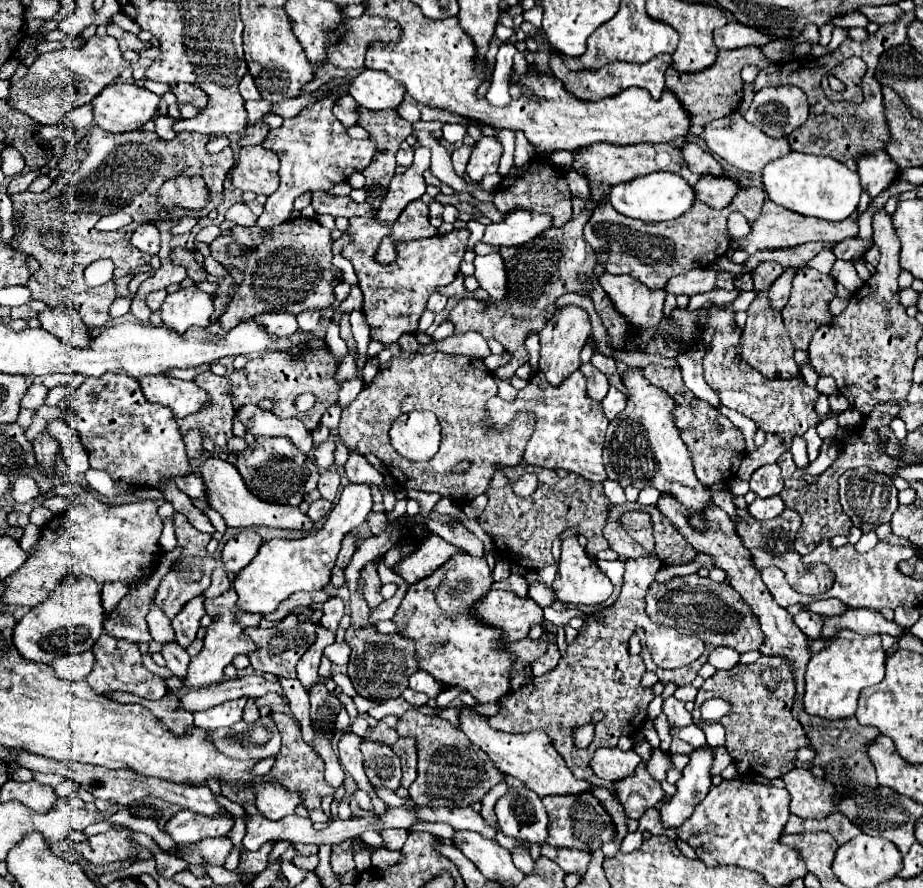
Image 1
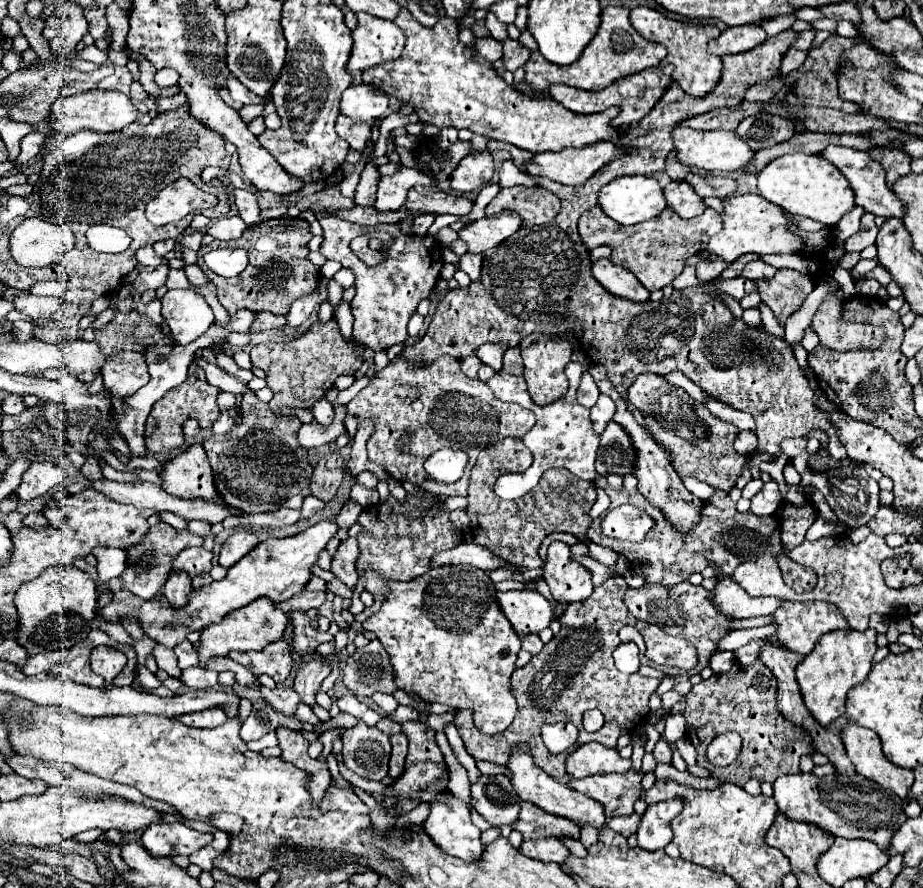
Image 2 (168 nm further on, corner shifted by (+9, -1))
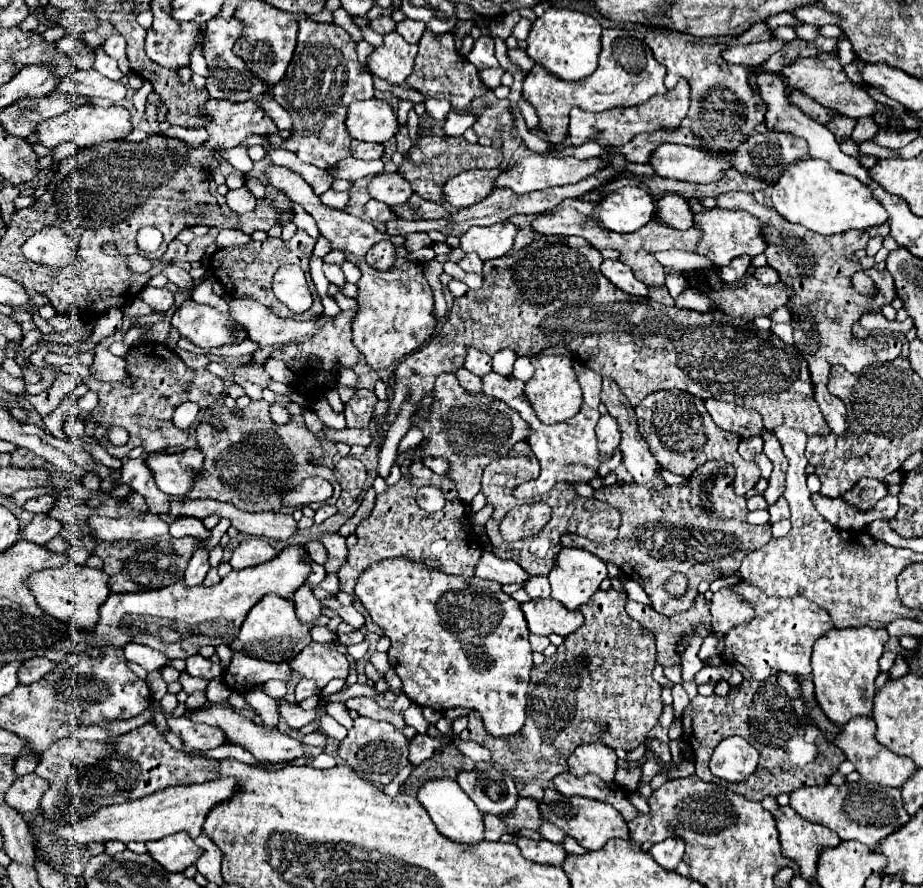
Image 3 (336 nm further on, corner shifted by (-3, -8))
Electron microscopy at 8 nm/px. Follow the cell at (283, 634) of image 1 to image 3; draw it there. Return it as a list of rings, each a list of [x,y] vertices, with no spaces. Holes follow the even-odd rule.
[[[241,652],[233,654],[229,668],[223,672],[223,682],[233,692],[243,692],[243,694],[253,690],[251,686],[261,686],[273,678],[287,682],[291,678],[291,666],[289,664],[269,664],[269,662],[245,656]]]

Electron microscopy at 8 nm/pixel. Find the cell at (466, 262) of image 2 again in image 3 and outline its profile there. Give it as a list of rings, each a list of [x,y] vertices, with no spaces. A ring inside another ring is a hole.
[[[465,254],[465,258],[463,260],[459,260],[457,262],[465,272],[475,272],[475,274],[481,274],[481,270],[483,270],[483,260],[477,256],[477,254]]]

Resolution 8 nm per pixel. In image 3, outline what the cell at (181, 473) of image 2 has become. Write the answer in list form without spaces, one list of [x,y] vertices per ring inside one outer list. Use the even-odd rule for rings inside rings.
[[[183,450],[175,454],[157,452],[147,456],[147,464],[161,492],[183,498],[191,490],[197,470],[203,466],[203,454],[199,450]]]

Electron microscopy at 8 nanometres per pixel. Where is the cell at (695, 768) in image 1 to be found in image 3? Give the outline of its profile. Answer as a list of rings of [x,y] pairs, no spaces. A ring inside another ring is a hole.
[[[667,838],[659,844],[653,844],[649,854],[653,856],[653,860],[665,868],[665,870],[675,870],[677,864],[681,862],[683,858],[683,850],[685,850],[685,844],[679,840],[679,838]]]

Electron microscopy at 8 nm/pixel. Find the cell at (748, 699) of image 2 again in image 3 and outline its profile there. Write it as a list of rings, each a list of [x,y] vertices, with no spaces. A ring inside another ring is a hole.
[[[771,676],[765,682],[743,680],[741,686],[731,688],[727,696],[697,696],[689,704],[691,714],[691,736],[685,742],[695,754],[695,774],[705,780],[719,784],[721,780],[707,772],[707,764],[713,748],[727,736],[739,734],[749,744],[759,750],[757,770],[739,784],[729,784],[729,788],[747,800],[761,802],[765,796],[779,796],[783,792],[793,792],[807,786],[823,786],[829,782],[831,774],[837,772],[839,764],[845,760],[845,754],[825,738],[819,728],[813,728],[809,720],[809,710],[801,700],[801,684],[797,676]],[[713,698],[713,702],[711,702]]]

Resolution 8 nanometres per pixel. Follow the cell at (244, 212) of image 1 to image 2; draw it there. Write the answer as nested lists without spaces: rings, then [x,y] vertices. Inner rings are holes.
[[[223,217],[223,219],[215,221],[215,223],[207,229],[207,233],[213,235],[215,239],[229,241],[229,239],[237,239],[237,237],[243,233],[245,227],[247,227],[247,225],[245,225],[245,221],[243,221],[241,217]]]

